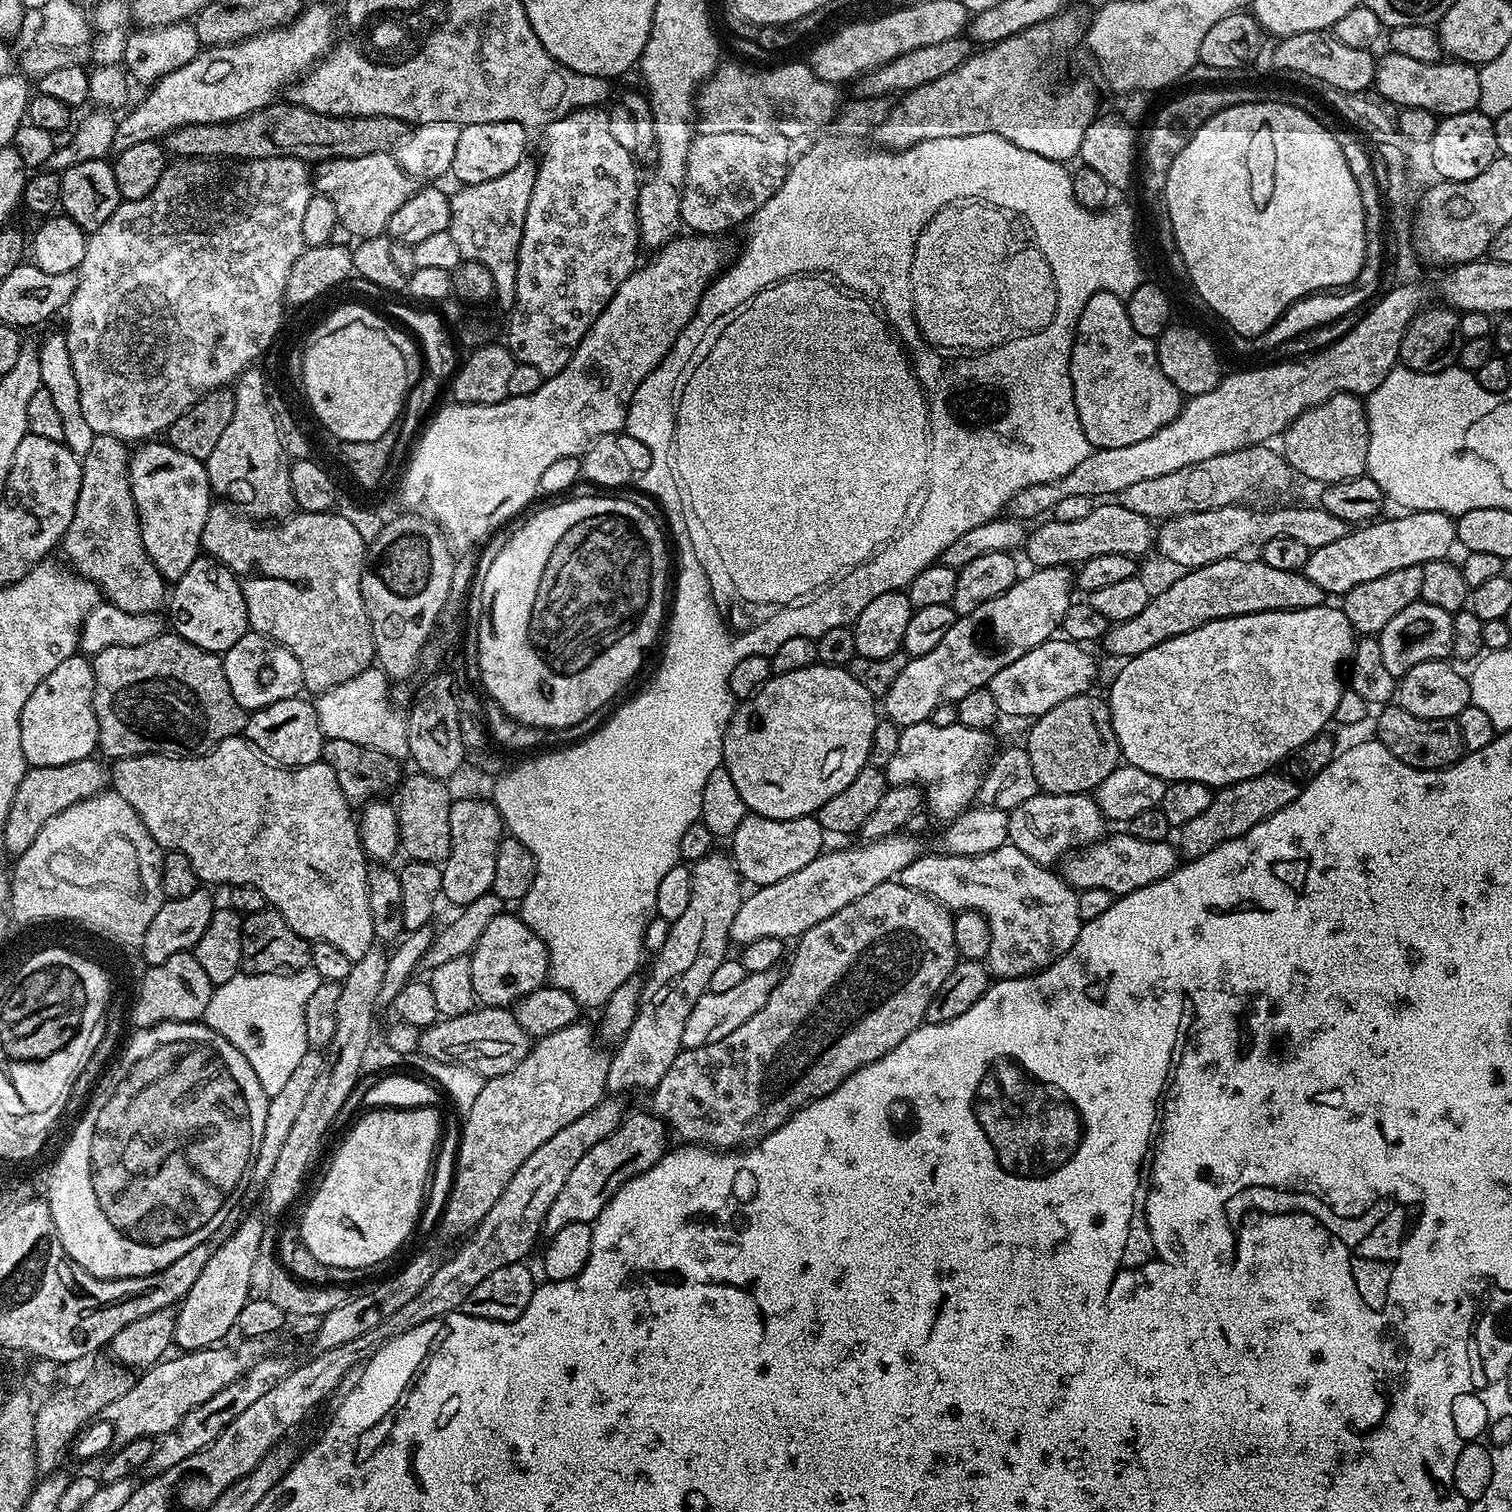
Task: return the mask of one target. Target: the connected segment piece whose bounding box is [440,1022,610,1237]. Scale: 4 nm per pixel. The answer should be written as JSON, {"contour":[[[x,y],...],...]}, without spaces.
{"contour":[[[577,1022],[562,1030],[554,1030],[554,1034],[549,1036],[539,1037],[526,1058],[514,1066],[514,1070],[485,1079],[474,1106],[470,1106],[463,1117],[464,1137],[456,1152],[456,1177],[452,1180],[448,1205],[444,1208],[444,1221],[440,1224],[446,1235],[463,1237],[471,1233],[480,1220],[490,1214],[490,1206],[498,1202],[502,1190],[506,1190],[506,1182],[518,1174],[518,1166],[522,1166],[522,1162],[526,1162],[526,1158],[530,1158],[530,1154],[534,1154],[542,1142],[550,1142],[558,1130],[570,1126],[570,1122],[582,1118],[582,1114],[594,1110],[594,1106],[605,1099],[610,1056],[607,1051],[600,1052],[599,1047],[601,1045],[594,1035],[593,1025],[591,1028],[588,1024]]]}

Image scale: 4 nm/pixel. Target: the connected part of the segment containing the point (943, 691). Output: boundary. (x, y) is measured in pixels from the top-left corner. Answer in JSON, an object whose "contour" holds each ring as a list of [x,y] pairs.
{"contour":[[[1067,567],[1038,568],[1029,571],[1029,576],[1021,575],[1006,594],[998,594],[998,598],[990,598],[990,602],[982,602],[978,610],[970,610],[970,614],[957,616],[954,626],[950,626],[946,638],[930,650],[930,654],[922,654],[909,659],[906,670],[898,674],[894,686],[882,698],[882,712],[889,721],[899,729],[909,728],[915,724],[925,723],[934,710],[943,704],[955,704],[957,700],[966,698],[970,690],[987,686],[990,678],[1002,670],[1002,666],[1010,666],[1010,662],[1018,662],[1022,654],[1034,650],[1042,642],[1053,639],[1066,618],[1066,610],[1074,603],[1074,576]]]}

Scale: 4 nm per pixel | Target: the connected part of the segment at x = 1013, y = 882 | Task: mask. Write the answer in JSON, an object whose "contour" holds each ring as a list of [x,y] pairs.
{"contour":[[[1003,844],[990,854],[977,856],[949,856],[943,850],[921,854],[900,872],[899,883],[918,890],[949,910],[974,910],[988,920],[990,926],[990,950],[986,967],[993,977],[1001,980],[1013,980],[1019,976],[1031,976],[1041,968],[1048,968],[1058,958],[1062,958],[1074,946],[1080,933],[1081,919],[1078,914],[1078,892],[1064,881],[1063,875],[1052,873],[1051,867],[1026,858],[1022,850],[1013,844]]]}

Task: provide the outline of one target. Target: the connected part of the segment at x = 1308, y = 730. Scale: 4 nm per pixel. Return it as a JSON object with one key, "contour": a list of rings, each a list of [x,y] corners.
{"contour":[[[1321,606],[1310,610],[1294,610],[1293,612],[1259,612],[1245,616],[1231,616],[1225,620],[1215,620],[1209,624],[1198,626],[1186,634],[1178,634],[1169,640],[1163,640],[1158,646],[1150,646],[1137,656],[1127,657],[1120,668],[1120,673],[1112,680],[1112,689],[1106,693],[1110,718],[1114,726],[1114,734],[1118,738],[1121,757],[1138,770],[1146,770],[1146,774],[1154,774],[1166,782],[1189,780],[1202,782],[1213,790],[1219,790],[1225,784],[1236,784],[1246,778],[1254,778],[1263,772],[1271,772],[1276,763],[1287,761],[1293,752],[1298,750],[1310,738],[1321,735],[1330,724],[1334,714],[1334,706],[1338,706],[1338,698],[1345,690],[1342,669],[1349,663],[1354,647],[1354,633],[1346,618],[1343,607],[1328,608]]]}

